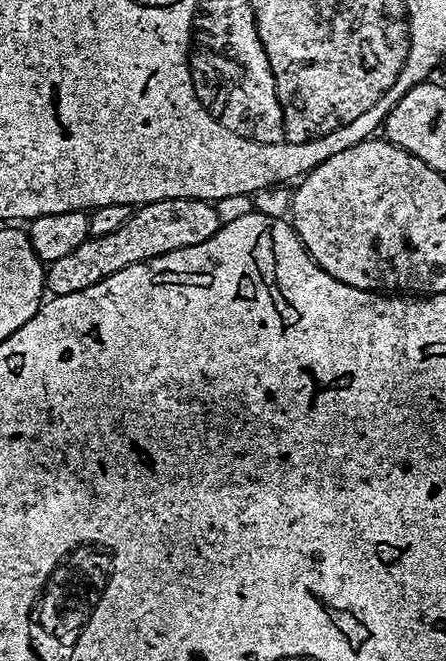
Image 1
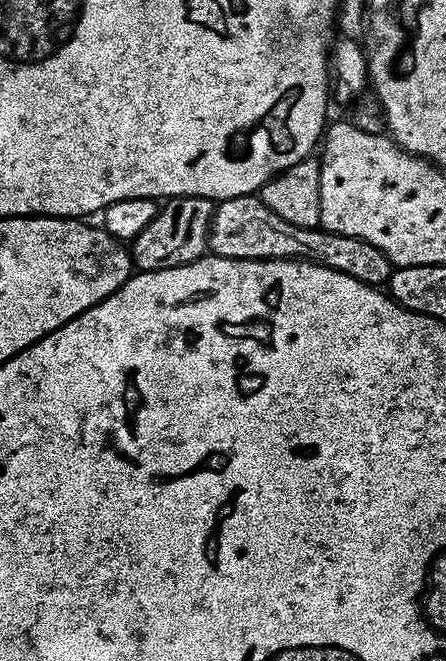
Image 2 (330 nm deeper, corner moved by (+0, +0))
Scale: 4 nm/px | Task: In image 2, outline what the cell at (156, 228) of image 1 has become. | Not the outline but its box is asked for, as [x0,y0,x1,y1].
[208,194,394,286]

